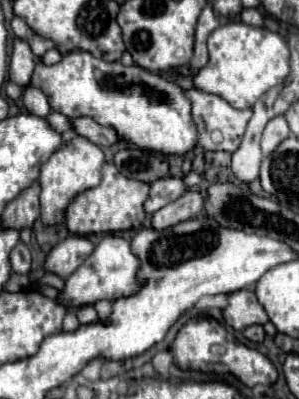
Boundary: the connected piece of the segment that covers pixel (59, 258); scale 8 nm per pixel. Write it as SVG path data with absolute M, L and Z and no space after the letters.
M71 235L61 241L45 261L45 269L57 273L59 277L69 277L95 249L95 243L81 235Z

